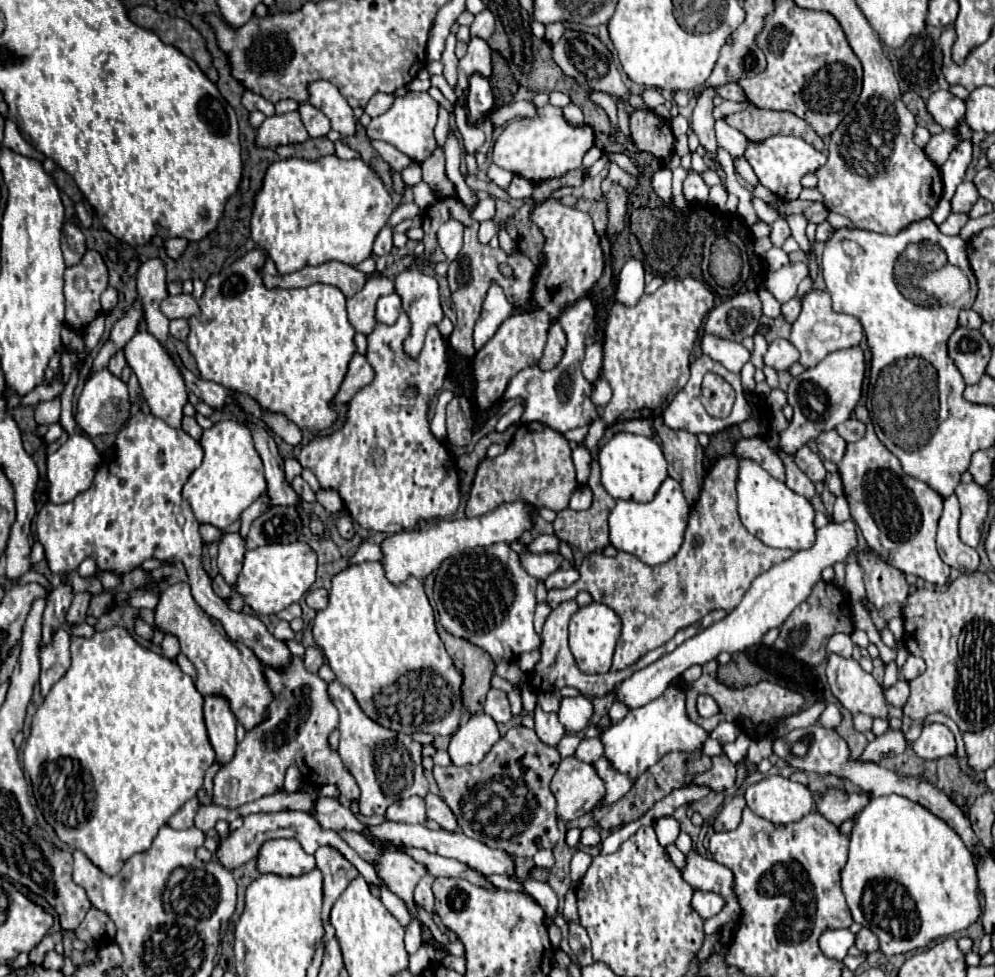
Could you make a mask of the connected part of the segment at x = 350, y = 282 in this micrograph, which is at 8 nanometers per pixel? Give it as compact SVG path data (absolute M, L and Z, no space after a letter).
M265 259L265 265L261 267L261 279L267 289L275 289L275 287L291 289L291 287L309 287L315 283L325 283L325 285L339 287L345 297L353 297L357 291L363 289L367 281L365 273L339 261L329 261L317 267L303 267L301 271L279 275L271 259Z

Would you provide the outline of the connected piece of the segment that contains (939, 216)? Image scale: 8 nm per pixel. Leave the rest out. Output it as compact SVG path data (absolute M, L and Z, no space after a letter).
M941 199L939 203L937 203L937 207L933 209L933 213L931 213L931 219L939 225L941 221L945 221L945 217L951 213L951 209L949 209L949 201L945 201L945 199Z

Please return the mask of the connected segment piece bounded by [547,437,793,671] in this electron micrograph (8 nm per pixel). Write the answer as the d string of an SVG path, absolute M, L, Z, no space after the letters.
M741 439L733 455L721 457L705 475L701 493L697 501L691 505L685 541L679 553L675 553L667 563L651 567L643 563L639 557L623 551L619 551L615 557L591 553L583 559L581 567L577 569L577 583L573 583L567 589L549 591L547 603L551 607L575 599L579 591L589 591L593 601L611 607L619 615L623 629L613 655L611 671L631 667L645 653L667 643L679 629L697 623L713 609L725 609L727 613L733 611L741 603L741 597L747 593L755 577L793 555L791 549L773 549L763 545L739 521L735 493L739 457L749 457L757 461L775 479L785 481L783 461L765 443L765 439Z

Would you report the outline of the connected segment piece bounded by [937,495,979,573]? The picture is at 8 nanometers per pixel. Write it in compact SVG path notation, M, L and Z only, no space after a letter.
M955 495L945 499L943 515L939 519L939 531L937 531L937 549L941 559L949 567L957 567L959 571L977 571L979 567L979 555L975 549L965 545L959 539L957 525L959 525L959 501Z

